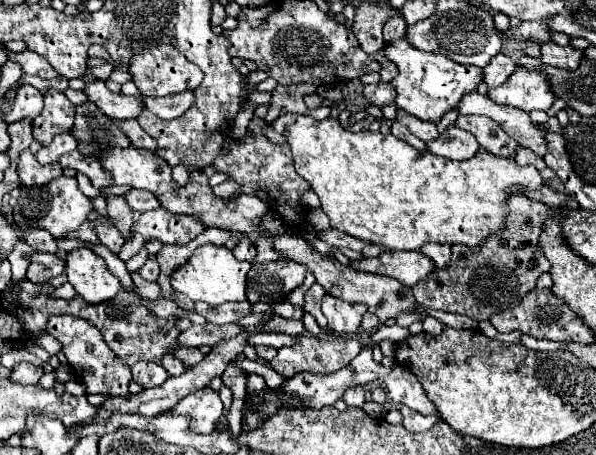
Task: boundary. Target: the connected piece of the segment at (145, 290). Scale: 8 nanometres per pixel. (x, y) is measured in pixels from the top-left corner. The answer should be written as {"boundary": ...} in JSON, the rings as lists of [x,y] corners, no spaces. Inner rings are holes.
{"boundary":[[[134,273],[134,275],[132,275],[132,281],[134,281],[134,285],[136,285],[136,291],[138,291],[142,297],[146,297],[146,299],[152,299],[152,301],[162,297],[162,293],[160,293],[160,287],[158,287],[156,283],[150,283],[150,281],[142,279],[138,273]]]}

